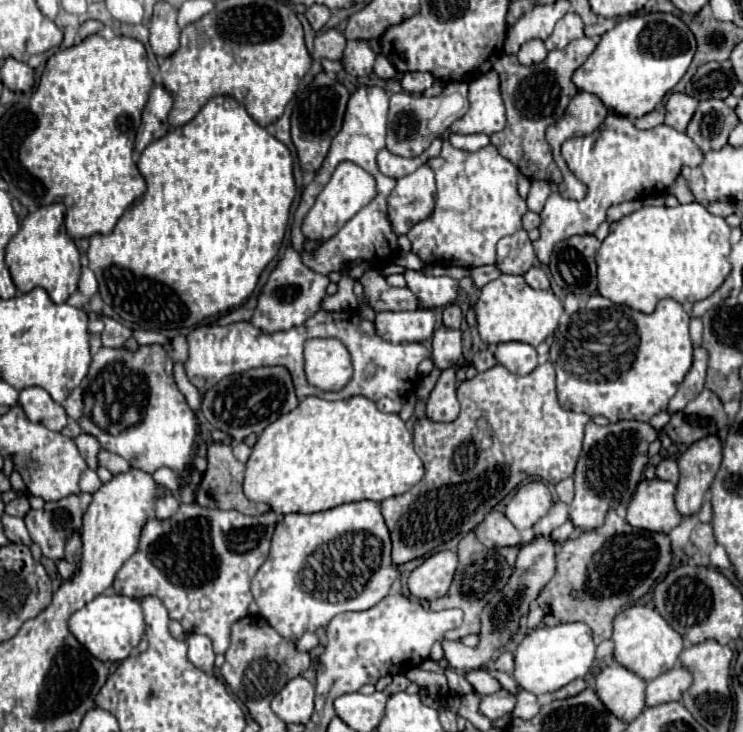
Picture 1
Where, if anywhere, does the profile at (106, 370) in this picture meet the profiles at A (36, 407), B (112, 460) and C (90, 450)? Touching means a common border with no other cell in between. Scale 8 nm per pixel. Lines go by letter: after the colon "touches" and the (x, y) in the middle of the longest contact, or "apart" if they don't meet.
A: touches (64, 410)
B: touches (117, 454)
C: touches (94, 438)

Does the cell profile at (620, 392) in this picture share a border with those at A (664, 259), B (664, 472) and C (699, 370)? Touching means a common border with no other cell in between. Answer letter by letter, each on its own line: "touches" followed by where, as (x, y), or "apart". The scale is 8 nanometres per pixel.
A: touches (640, 310)
B: apart
C: touches (682, 379)

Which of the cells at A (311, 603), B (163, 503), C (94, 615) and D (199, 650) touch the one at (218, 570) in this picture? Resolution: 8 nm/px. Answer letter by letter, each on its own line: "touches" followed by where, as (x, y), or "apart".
A: touches (263, 562)
B: touches (167, 518)
C: touches (125, 595)
D: touches (208, 638)

